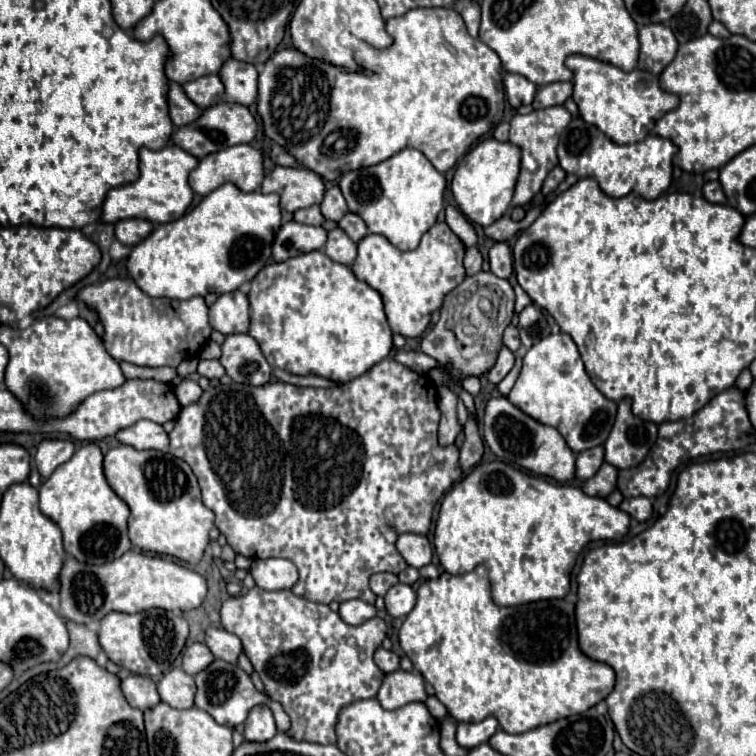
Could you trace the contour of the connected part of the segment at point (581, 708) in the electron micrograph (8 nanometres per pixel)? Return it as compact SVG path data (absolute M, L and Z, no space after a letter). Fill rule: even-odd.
M484 566L466 576L442 572L436 580L422 582L418 602L400 628L400 646L424 680L434 686L436 698L452 718L458 722L478 722L486 716L496 716L500 728L510 734L522 734L562 716L586 712L614 688L614 670L578 652L574 604L566 600L542 600L514 608L496 606L490 598L490 582Z

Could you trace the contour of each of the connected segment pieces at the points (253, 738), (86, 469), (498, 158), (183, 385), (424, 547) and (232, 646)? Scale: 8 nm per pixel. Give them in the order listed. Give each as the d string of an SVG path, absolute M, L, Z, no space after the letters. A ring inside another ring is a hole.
M254 706L244 722L244 738L248 742L266 742L278 732L268 706Z
M84 444L40 486L42 514L60 526L66 554L86 564L106 564L132 548L126 530L130 510L128 504L108 486L102 472L102 458L98 444Z
M486 138L478 142L462 158L462 164L456 166L456 174L452 180L452 192L462 214L472 224L480 224L484 228L502 218L512 204L518 172L520 172L520 148L514 148L514 144L510 142L498 142L496 138Z
M184 380L184 382L180 382L176 388L174 388L174 392L176 392L176 398L178 398L178 402L182 404L182 406L188 406L190 402L196 402L198 398L200 398L200 394L202 394L202 388L198 386L198 382L194 382L194 380Z
M402 534L398 538L396 546L398 546L398 552L402 554L402 558L414 568L422 568L422 566L430 564L430 560L432 560L432 546L426 536Z
M214 626L206 628L206 646L212 650L216 658L226 662L236 662L238 654L242 652L238 636L226 632L224 628L214 628Z

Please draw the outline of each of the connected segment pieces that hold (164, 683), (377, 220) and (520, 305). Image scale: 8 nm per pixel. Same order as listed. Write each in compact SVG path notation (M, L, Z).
M174 668L158 682L158 694L162 702L170 704L172 708L192 708L196 694L194 676L186 674L182 668Z
M404 148L376 166L342 174L338 186L348 210L366 222L368 232L386 236L400 250L414 250L422 234L434 226L438 212L444 208L446 178L420 150Z
M515 285L513 287L515 293L515 313L519 314L525 306L529 305L532 301L526 292L520 287L520 285Z

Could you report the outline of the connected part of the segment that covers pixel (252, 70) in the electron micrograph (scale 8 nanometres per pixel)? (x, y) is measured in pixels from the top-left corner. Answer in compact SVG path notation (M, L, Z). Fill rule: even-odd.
M230 58L220 70L222 84L226 88L226 100L250 106L258 98L258 70L254 64L246 64Z

